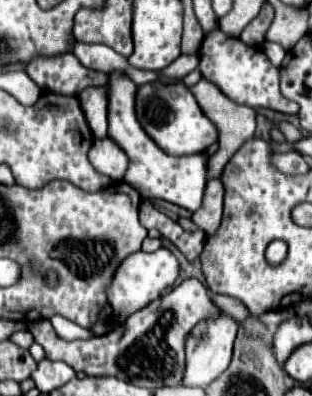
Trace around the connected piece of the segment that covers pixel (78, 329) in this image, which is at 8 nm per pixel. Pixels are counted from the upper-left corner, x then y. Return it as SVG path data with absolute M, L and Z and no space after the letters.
M52 316L52 318L50 318L50 322L52 322L52 326L54 326L56 334L58 334L60 338L64 338L64 340L92 338L92 334L90 334L86 328L82 328L82 326L78 326L78 324L74 324L74 322L70 322L70 320L66 320L64 316Z

